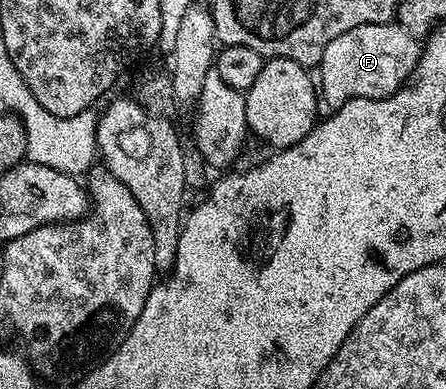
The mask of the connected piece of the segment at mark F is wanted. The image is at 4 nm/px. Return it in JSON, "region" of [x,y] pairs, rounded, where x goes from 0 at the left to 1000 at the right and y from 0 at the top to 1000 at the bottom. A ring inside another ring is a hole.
{"region":[[[892,57],[830,59],[738,105],[711,180],[720,188],[720,249],[744,280],[771,275],[787,254],[861,254],[910,216],[939,154],[942,103],[926,98]]]}

